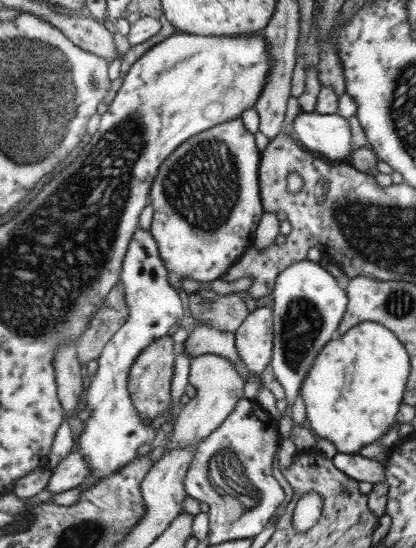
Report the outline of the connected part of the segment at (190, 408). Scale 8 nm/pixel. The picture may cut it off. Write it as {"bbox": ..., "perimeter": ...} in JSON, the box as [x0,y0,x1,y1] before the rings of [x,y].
{"bbox":[164,354,243,450],"perimeter":[[[205,354],[194,356],[190,360],[188,389],[190,400],[179,410],[171,430],[171,440],[164,450],[198,446],[209,434],[212,434],[223,420],[233,411],[235,404],[243,398],[243,384],[233,364],[223,356]]]}

